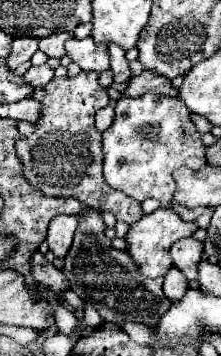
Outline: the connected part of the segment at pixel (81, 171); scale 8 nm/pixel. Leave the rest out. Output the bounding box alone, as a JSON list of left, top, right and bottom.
[17,72,143,224]

